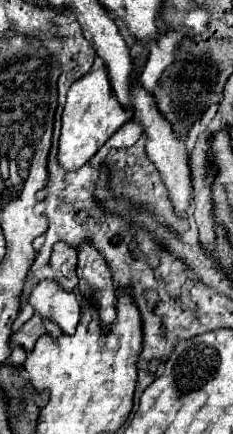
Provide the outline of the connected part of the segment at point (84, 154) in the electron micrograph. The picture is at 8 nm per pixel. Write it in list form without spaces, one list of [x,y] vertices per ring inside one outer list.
[[[104,68],[88,72],[80,80],[72,84],[68,90],[66,106],[62,112],[62,134],[60,134],[60,146],[58,146],[58,164],[66,172],[80,170],[108,140],[110,136],[122,128],[132,116],[128,110],[124,110],[116,98],[112,98],[112,88],[108,86],[108,74],[104,74]]]

